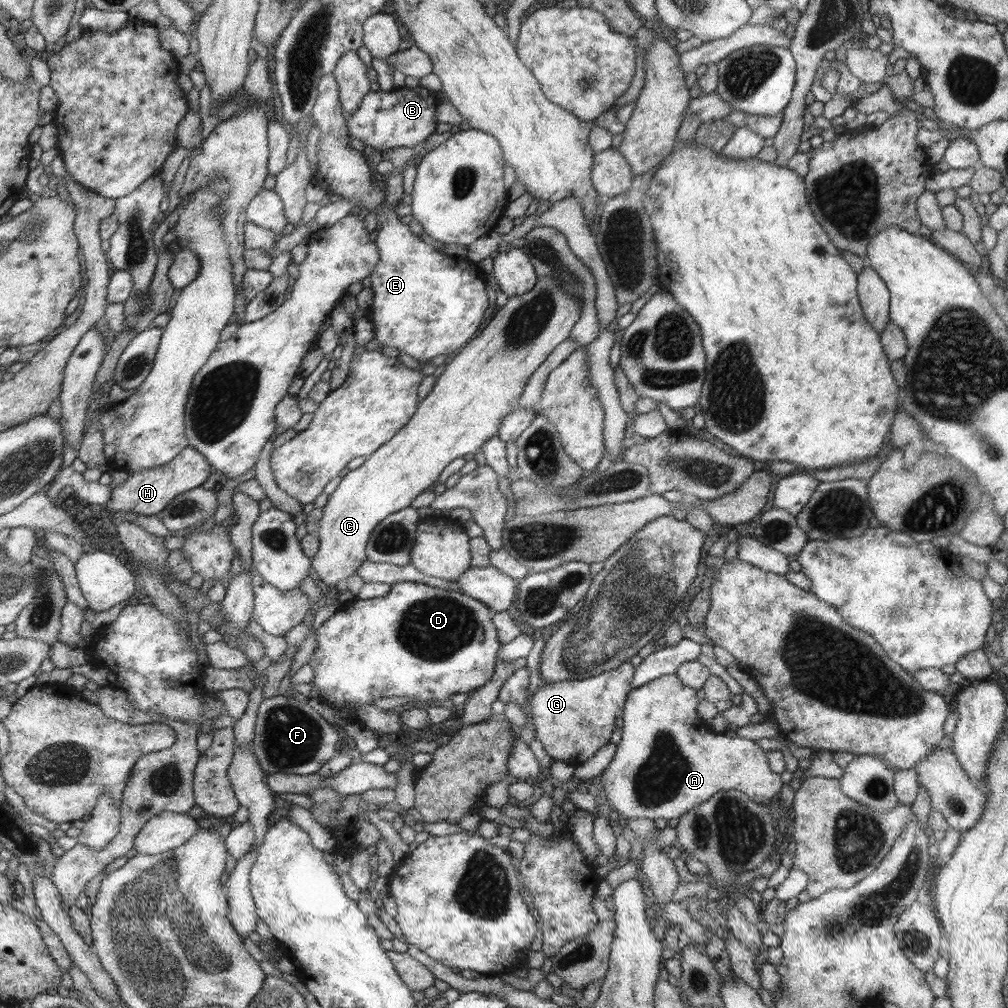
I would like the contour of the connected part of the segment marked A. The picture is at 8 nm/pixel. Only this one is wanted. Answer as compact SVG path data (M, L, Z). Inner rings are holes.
M676 674L662 675L660 678L630 691L622 716L622 739L617 745L617 751L613 761L609 764L608 768L604 770L604 773L601 776L583 784L583 789L593 794L598 793L599 790L603 790L603 796L605 796L605 800L607 800L607 804L611 804L611 810L617 812L620 816L624 816L624 818L628 818L628 820L634 818L649 818L650 820L655 820L656 818L666 818L666 820L680 818L692 807L696 807L698 803L706 802L708 799L712 798L718 791L738 790L748 796L752 802L765 806L779 798L785 784L782 783L780 774L776 774L770 770L768 757L760 746L753 740L738 737L730 733L712 734L711 730L698 730L700 726L704 726L704 719L700 720L698 714L696 714L698 702L700 702L700 700L696 698L696 690L690 688L689 685L686 685Z

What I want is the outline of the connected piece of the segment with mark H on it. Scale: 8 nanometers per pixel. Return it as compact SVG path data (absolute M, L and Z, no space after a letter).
M186 447L173 462L156 468L145 468L144 470L126 470L130 477L122 485L114 489L112 501L106 505L108 512L132 512L141 516L153 516L162 513L170 502L184 493L192 491L208 480L210 474L215 472L213 465L198 449Z

